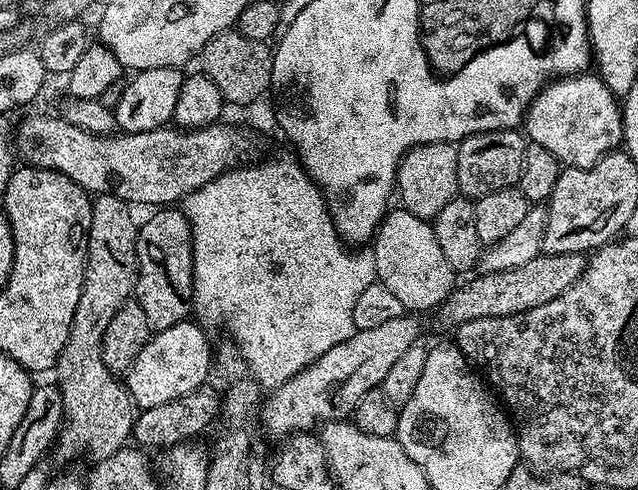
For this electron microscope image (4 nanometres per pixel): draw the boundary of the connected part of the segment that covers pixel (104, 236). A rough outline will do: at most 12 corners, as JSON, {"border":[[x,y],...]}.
{"border":[[91,203],[87,266],[53,367],[63,462],[113,456],[137,407],[101,344],[135,293],[137,218]]}

